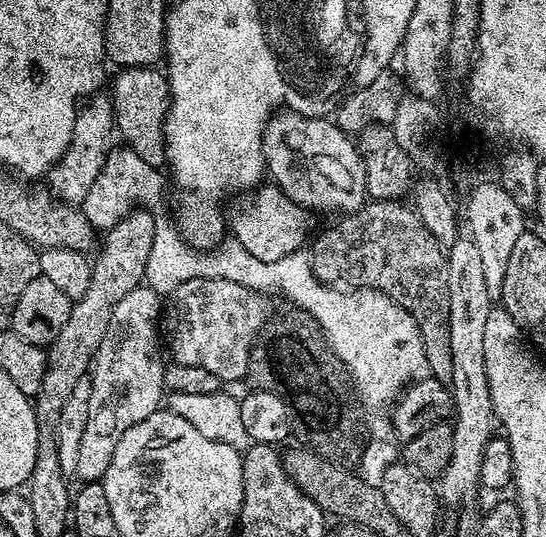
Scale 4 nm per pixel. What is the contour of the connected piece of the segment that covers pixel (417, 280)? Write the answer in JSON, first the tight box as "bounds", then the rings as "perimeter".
{"bounds":[308,200,452,387],"perimeter":[[[371,200],[355,213],[335,220],[338,222],[324,230],[308,249],[310,265],[315,277],[325,285],[379,289],[388,299],[404,307],[420,331],[430,377],[450,387],[452,350],[449,346],[447,254],[415,210],[409,204],[402,204],[406,203]]]}

